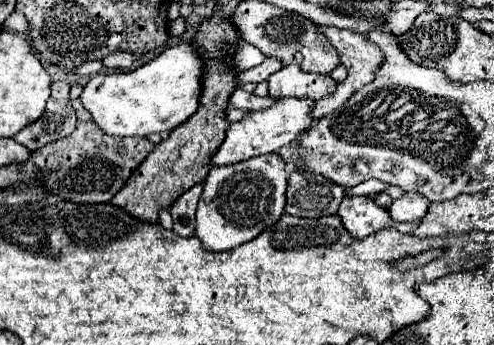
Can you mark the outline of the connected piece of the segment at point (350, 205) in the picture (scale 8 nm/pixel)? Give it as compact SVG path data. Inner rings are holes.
M344 197L338 207L338 217L352 239L364 239L370 233L394 227L403 234L412 234L420 221L398 223L390 213L378 207L370 197Z

